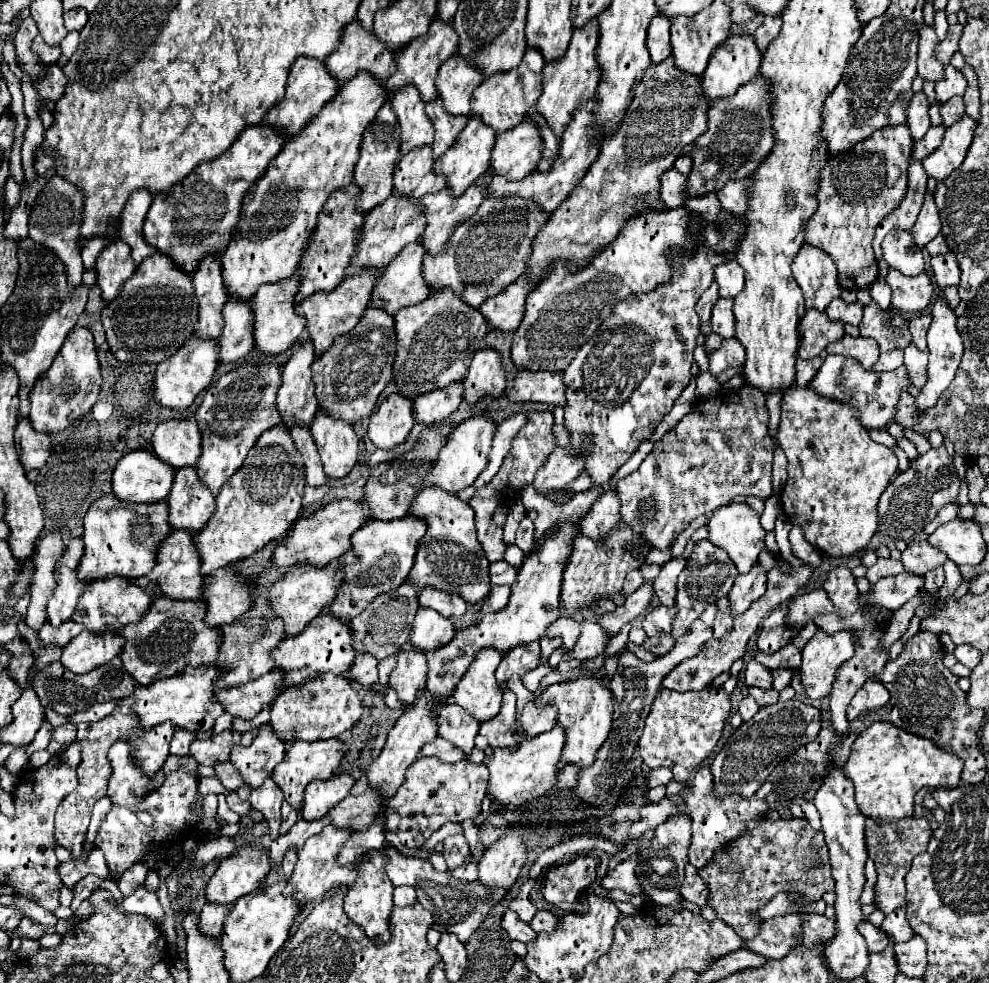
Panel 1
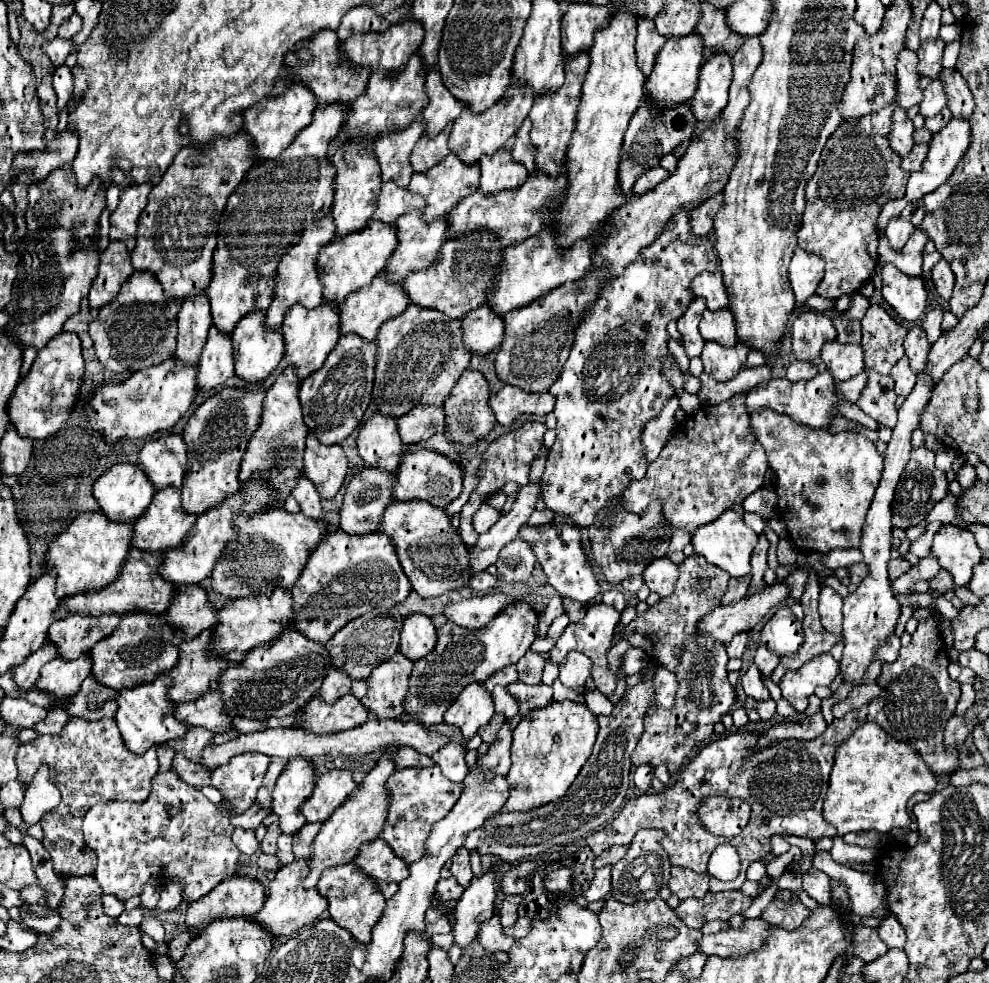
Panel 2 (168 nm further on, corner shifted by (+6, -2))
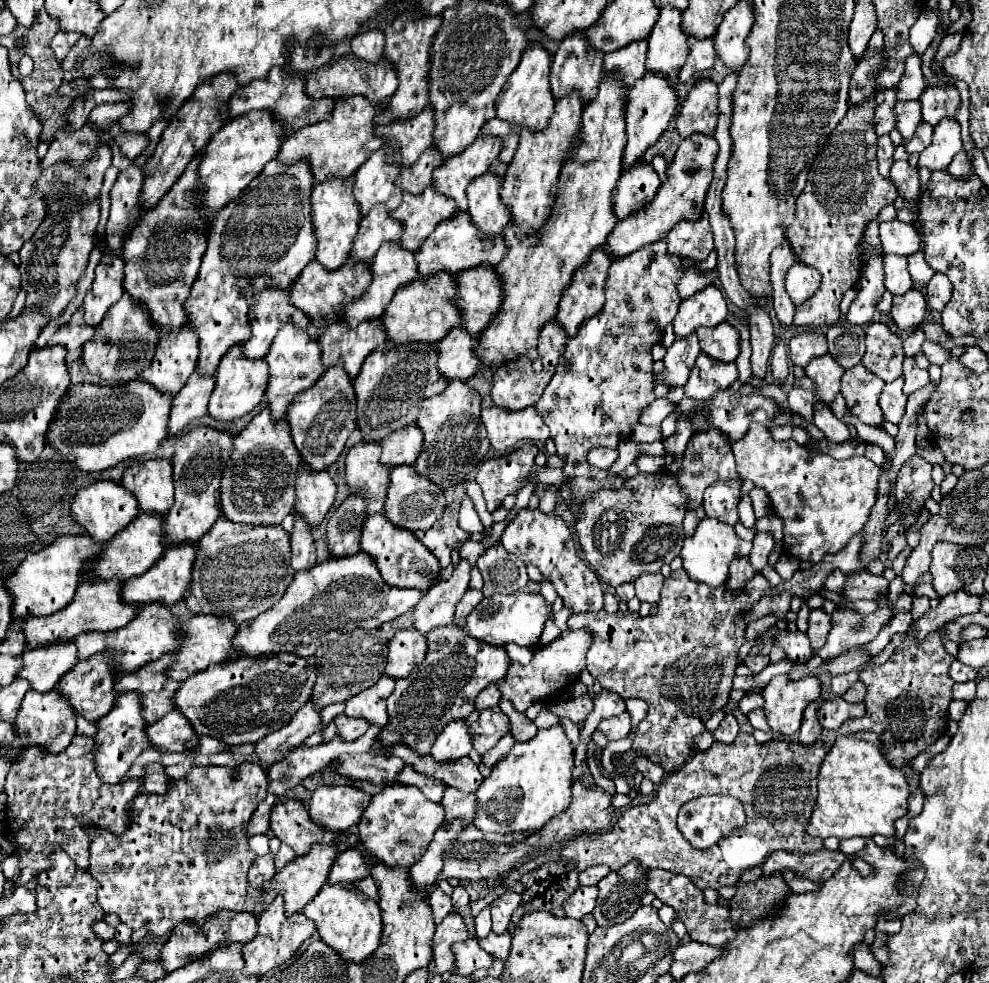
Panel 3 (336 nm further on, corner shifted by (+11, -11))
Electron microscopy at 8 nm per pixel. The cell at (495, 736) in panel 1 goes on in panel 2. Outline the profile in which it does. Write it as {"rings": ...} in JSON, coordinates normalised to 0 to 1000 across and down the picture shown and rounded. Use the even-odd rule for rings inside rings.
{"rings":[[[499,726],[497,728],[497,732],[489,739],[489,741],[485,741],[483,743],[483,747],[485,747],[485,751],[493,757],[493,759],[497,759],[497,755],[502,755],[502,749],[504,749],[504,743],[506,743],[506,739],[508,739],[508,734],[512,732],[512,728],[510,726]]]}

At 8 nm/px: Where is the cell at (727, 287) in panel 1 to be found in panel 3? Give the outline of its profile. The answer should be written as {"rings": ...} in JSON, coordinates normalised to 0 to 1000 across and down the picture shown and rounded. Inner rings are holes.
{"rings":[[[717,290],[715,294],[703,298],[701,302],[689,306],[687,318],[680,325],[683,343],[697,343],[707,333],[723,333],[735,322],[735,308],[731,298]]]}

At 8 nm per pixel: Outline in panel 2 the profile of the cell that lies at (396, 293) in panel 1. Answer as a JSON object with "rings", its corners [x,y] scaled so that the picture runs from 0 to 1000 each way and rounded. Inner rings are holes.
{"rings":[[[386,275],[376,285],[372,297],[368,297],[368,293],[364,293],[364,295],[352,299],[352,303],[344,309],[344,336],[346,336],[346,340],[358,338],[370,346],[380,346],[382,334],[390,326],[406,319],[411,313],[413,313],[413,303],[408,303],[406,287],[392,287],[392,283],[388,283],[388,275]]]}

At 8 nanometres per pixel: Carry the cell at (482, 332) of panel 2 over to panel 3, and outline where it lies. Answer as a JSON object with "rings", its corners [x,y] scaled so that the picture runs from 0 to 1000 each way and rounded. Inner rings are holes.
{"rings":[[[458,333],[446,347],[444,347],[444,367],[442,373],[452,388],[464,386],[472,388],[482,379],[484,363],[478,355],[480,345],[472,341],[466,333]]]}

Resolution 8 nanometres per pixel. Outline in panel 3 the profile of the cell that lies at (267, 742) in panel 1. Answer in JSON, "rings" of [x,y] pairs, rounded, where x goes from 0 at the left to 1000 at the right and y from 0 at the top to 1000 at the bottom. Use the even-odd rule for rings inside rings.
{"rings":[[[248,776],[244,778],[242,786],[236,788],[230,780],[221,780],[221,778],[195,778],[183,792],[173,792],[173,801],[169,801],[167,809],[139,809],[132,815],[132,839],[124,849],[114,849],[114,847],[100,847],[92,845],[92,851],[96,851],[94,860],[92,860],[92,880],[90,880],[90,888],[98,894],[100,904],[98,904],[98,919],[104,923],[106,929],[118,929],[120,935],[130,941],[132,945],[141,945],[141,943],[149,943],[155,955],[165,955],[173,949],[173,945],[179,939],[191,937],[199,943],[205,943],[205,939],[209,937],[209,933],[213,933],[219,927],[246,927],[246,919],[248,919],[248,910],[250,910],[250,888],[254,878],[258,878],[260,870],[252,864],[252,849],[250,849],[250,837],[258,825],[258,821],[262,819],[262,815],[266,815],[270,811],[270,788],[264,784],[264,780],[260,776]]]}

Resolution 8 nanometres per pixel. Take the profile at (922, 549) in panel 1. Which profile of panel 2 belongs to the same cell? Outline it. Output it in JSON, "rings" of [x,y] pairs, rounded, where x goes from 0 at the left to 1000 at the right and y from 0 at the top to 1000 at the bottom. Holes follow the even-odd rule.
{"rings":[[[906,568],[906,570],[900,570],[900,574],[898,574],[900,590],[902,590],[902,588],[908,588],[908,586],[912,586],[912,584],[914,584],[918,578],[920,578],[920,572],[918,572],[918,570],[914,570],[914,568]]]}

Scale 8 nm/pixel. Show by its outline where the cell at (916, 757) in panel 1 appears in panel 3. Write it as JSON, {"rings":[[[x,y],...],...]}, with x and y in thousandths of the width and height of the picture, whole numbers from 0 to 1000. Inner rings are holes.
{"rings":[[[885,746],[846,748],[828,784],[828,811],[822,829],[814,841],[818,849],[836,854],[883,851],[905,847],[903,837],[917,827],[919,799],[911,782],[901,780],[891,766]]]}

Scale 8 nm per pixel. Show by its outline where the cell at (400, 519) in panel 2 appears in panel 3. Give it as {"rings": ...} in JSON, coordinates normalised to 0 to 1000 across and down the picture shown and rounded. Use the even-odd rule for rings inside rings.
{"rings":[[[387,522],[375,524],[367,532],[365,561],[371,563],[379,571],[383,583],[387,585],[387,591],[395,597],[424,599],[424,601],[432,603],[434,593],[438,589],[442,589],[442,585],[444,585],[444,571],[440,569],[440,565],[436,565],[436,561],[432,561],[432,556],[428,556],[416,540],[401,538],[399,534],[395,534]]]}

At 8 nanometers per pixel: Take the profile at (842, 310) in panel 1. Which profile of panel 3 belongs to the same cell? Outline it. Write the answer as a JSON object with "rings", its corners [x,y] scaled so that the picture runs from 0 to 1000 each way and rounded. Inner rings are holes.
{"rings":[[[889,255],[885,261],[881,261],[877,266],[869,286],[871,286],[871,296],[867,298],[865,306],[860,308],[860,314],[858,314],[858,320],[856,320],[856,327],[862,329],[862,331],[879,329],[887,308],[891,306],[891,302],[895,298],[893,255]]]}

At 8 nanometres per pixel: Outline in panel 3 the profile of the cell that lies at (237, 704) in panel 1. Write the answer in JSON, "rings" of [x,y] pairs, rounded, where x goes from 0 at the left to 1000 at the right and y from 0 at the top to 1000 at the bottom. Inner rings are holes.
{"rings":[[[179,721],[171,723],[167,729],[149,740],[149,752],[153,752],[153,760],[163,766],[185,766],[187,754],[195,748],[195,740]]]}

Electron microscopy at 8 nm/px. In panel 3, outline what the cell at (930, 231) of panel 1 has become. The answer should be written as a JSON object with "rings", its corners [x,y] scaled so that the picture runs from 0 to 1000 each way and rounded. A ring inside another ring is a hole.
{"rings":[[[895,259],[895,292],[901,300],[913,300],[921,294],[923,286],[917,276],[917,263],[909,259]]]}

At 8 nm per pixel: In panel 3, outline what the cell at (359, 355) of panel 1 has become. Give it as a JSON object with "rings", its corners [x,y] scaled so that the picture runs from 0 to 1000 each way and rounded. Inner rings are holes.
{"rings":[[[343,371],[331,375],[314,396],[302,400],[290,418],[296,451],[316,479],[327,479],[343,467],[349,449],[359,438],[359,426],[357,388]]]}

